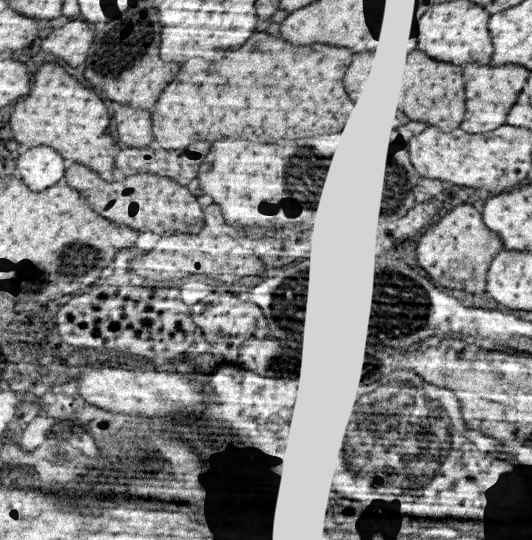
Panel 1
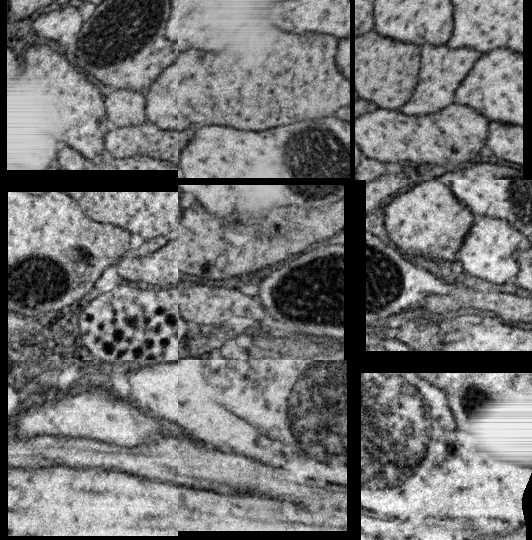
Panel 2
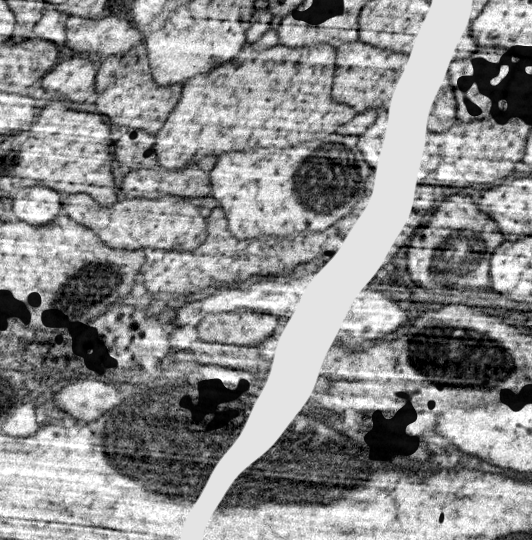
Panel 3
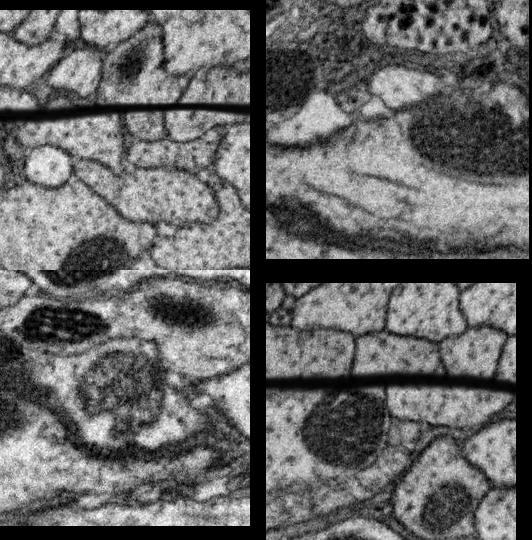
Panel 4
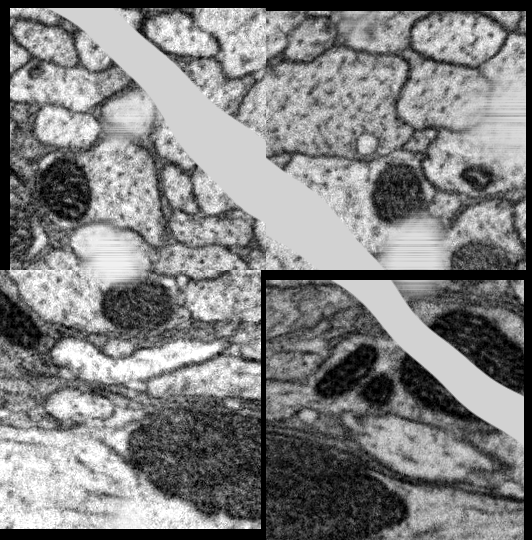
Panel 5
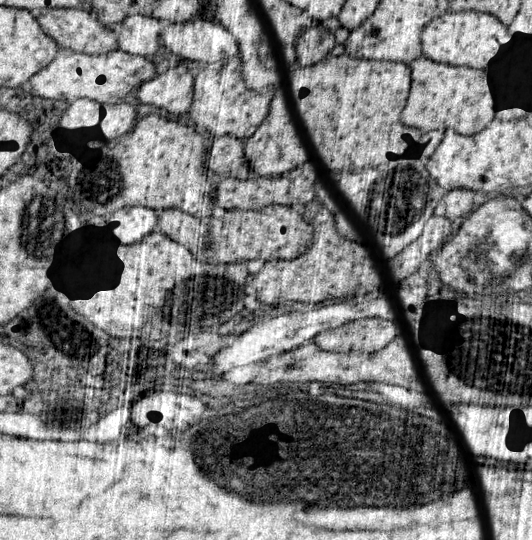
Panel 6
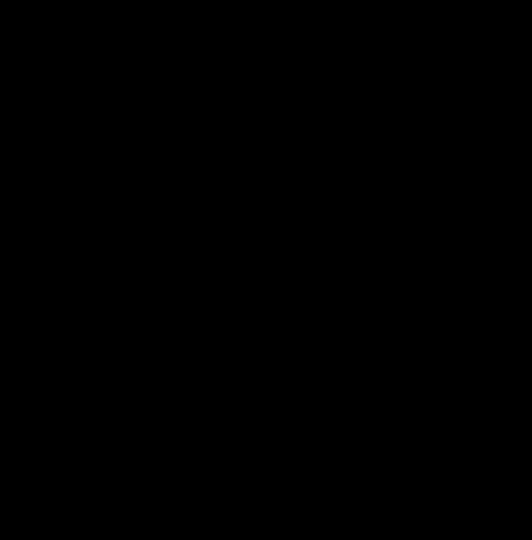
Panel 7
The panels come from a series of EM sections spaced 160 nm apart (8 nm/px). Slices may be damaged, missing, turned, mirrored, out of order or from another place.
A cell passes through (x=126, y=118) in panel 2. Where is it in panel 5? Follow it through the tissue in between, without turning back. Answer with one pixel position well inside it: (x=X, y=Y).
(x=177, y=188)

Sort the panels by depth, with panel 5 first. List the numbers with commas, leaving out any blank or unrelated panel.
5, 6, 3, 4, 1, 2

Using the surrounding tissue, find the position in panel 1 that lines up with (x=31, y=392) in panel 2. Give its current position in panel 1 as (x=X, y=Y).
(x=15, y=401)

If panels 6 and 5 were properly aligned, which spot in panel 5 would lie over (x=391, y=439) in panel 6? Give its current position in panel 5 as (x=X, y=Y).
(x=299, y=472)

